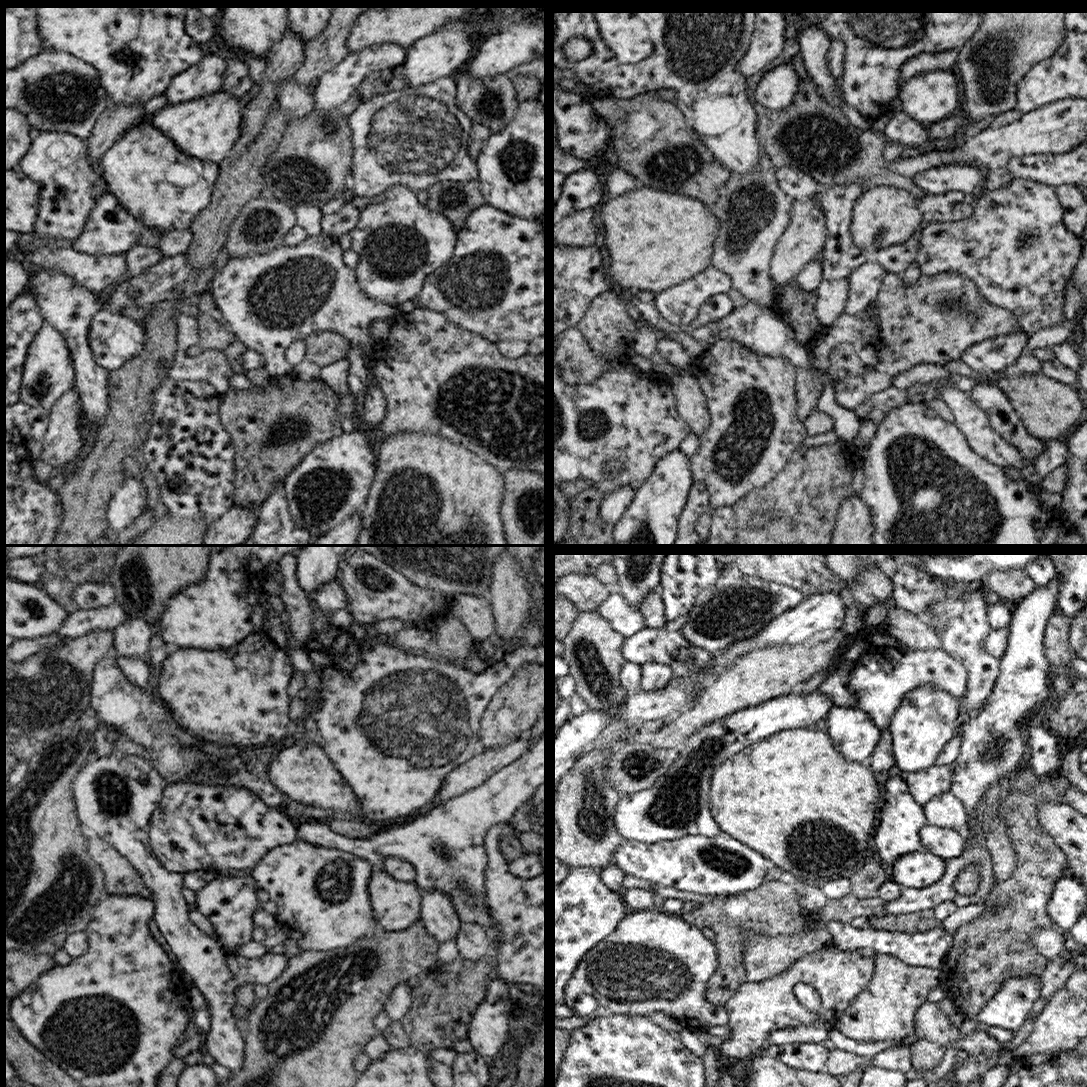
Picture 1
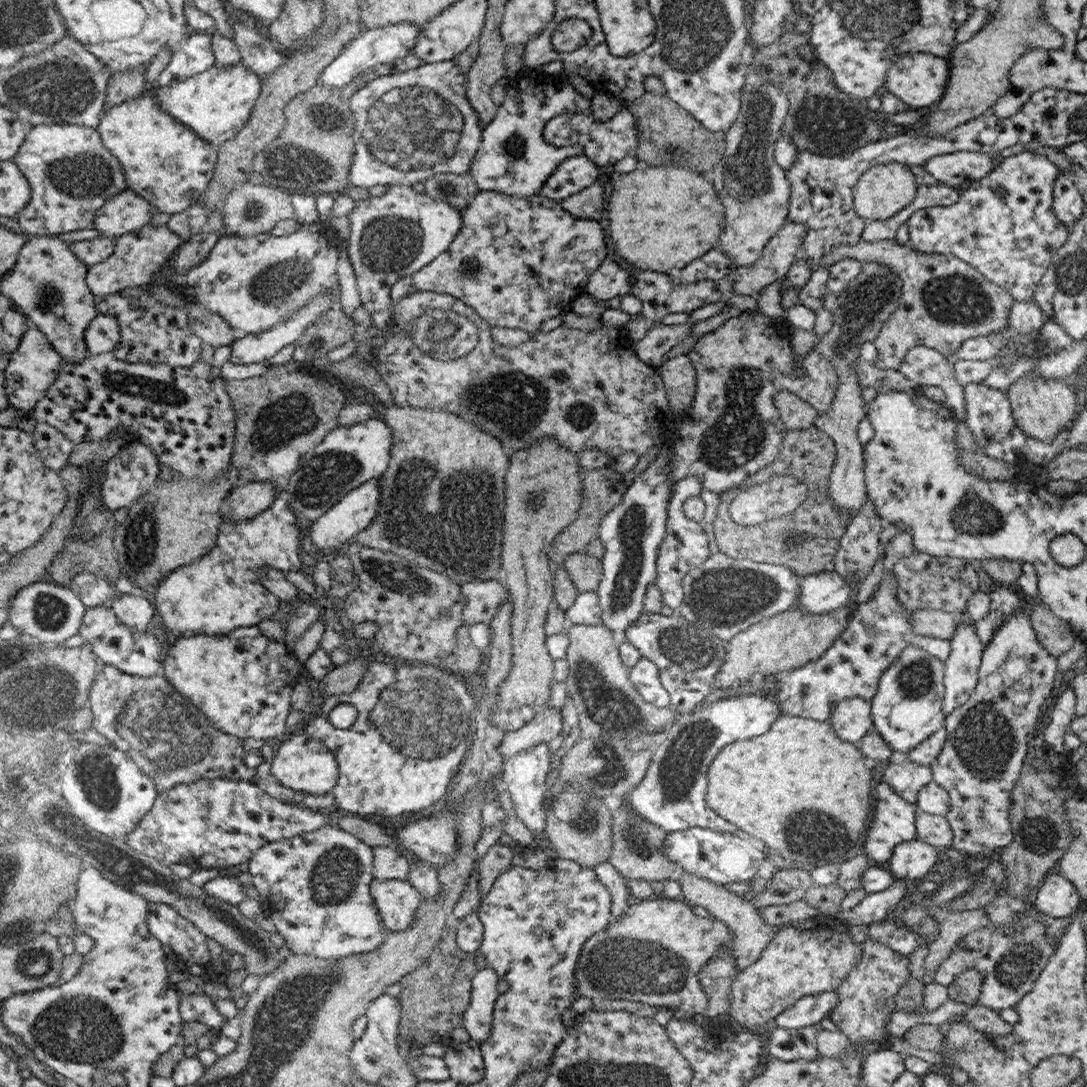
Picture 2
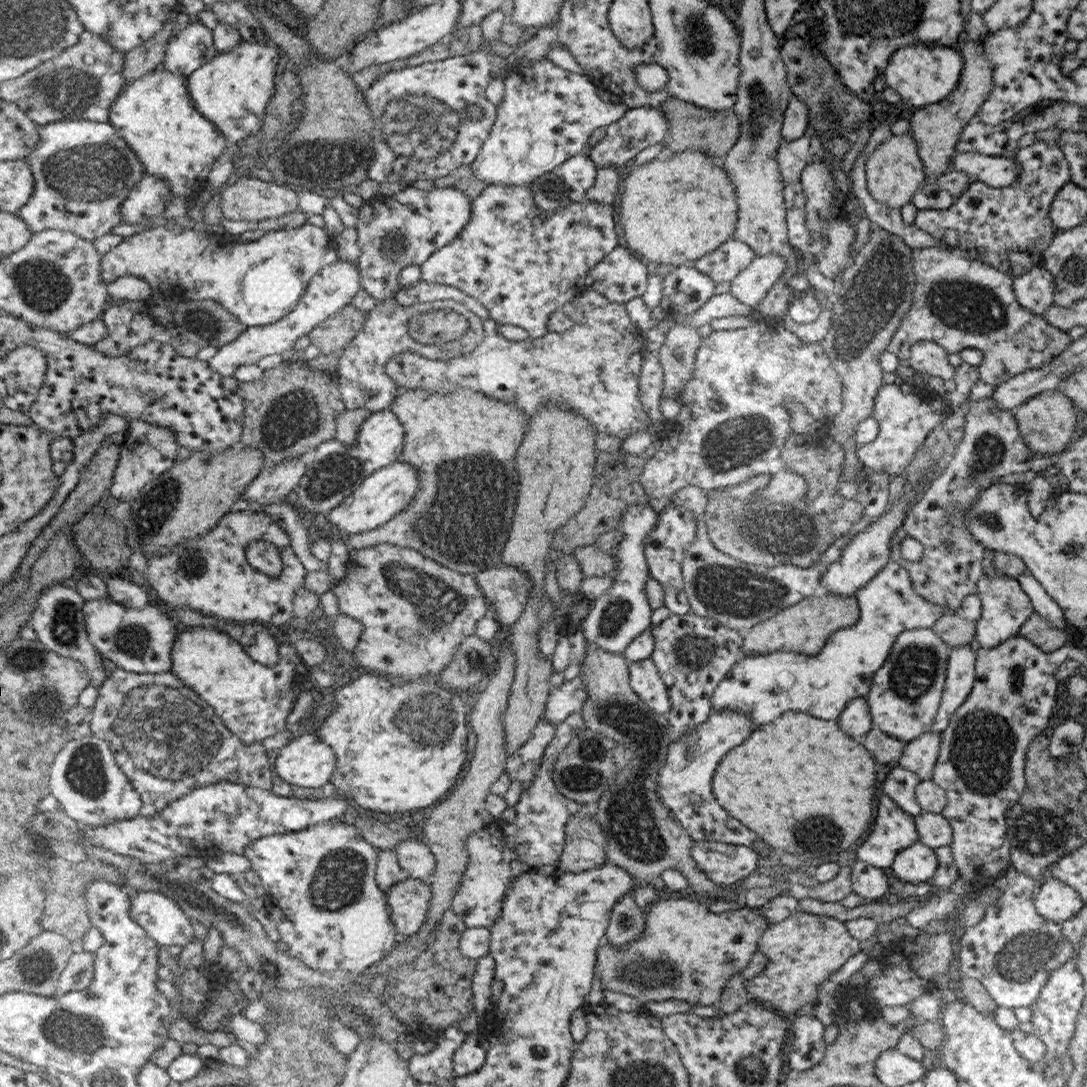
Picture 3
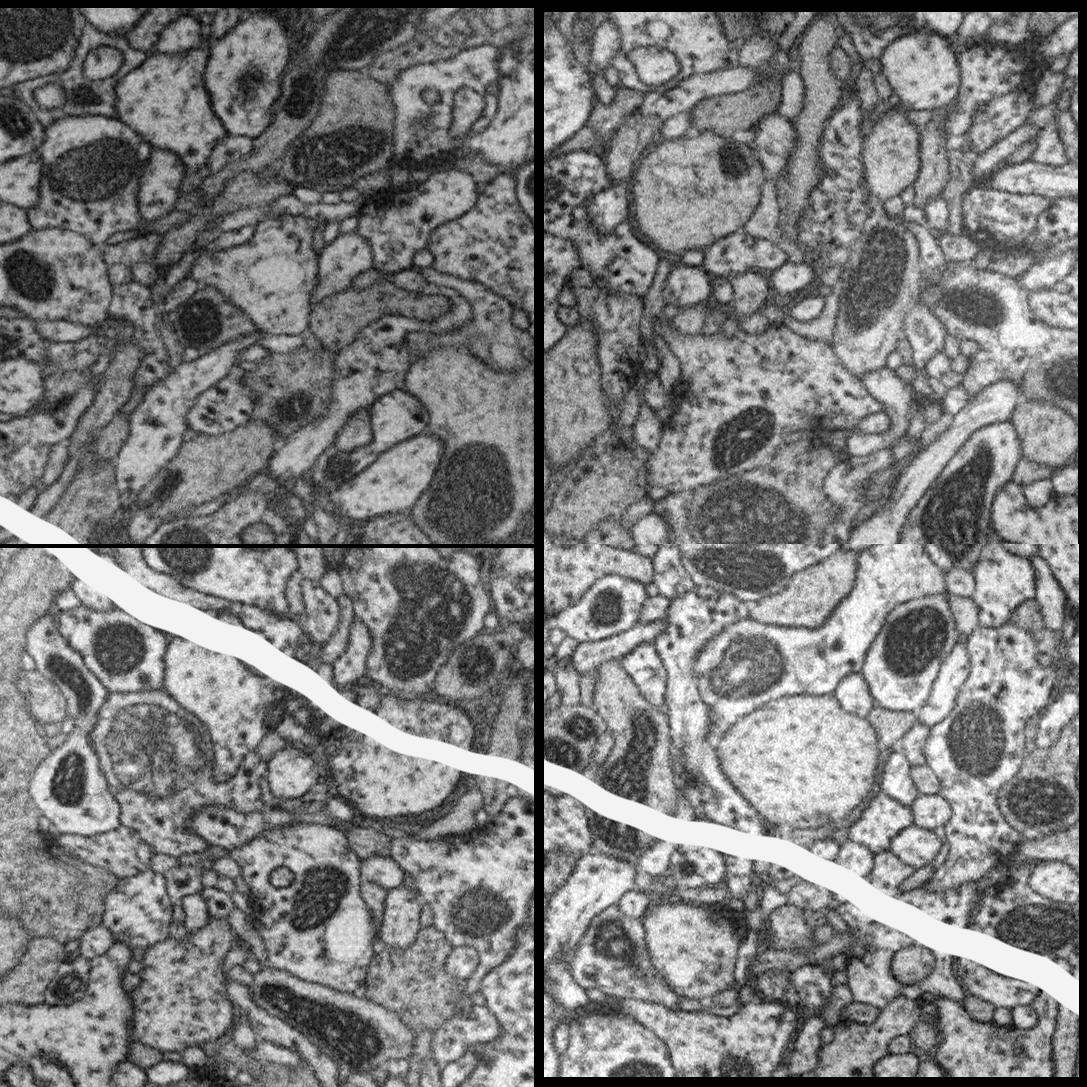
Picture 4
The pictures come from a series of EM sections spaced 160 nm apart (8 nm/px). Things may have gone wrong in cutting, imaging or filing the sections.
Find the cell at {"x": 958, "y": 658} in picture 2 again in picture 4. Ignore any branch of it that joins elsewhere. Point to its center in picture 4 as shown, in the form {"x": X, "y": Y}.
{"x": 955, "y": 669}

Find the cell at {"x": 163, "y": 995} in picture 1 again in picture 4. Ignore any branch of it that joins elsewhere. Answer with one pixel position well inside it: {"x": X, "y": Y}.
{"x": 90, "y": 1038}

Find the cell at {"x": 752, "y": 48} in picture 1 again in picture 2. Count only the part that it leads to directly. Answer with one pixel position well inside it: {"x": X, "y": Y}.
{"x": 775, "y": 2}

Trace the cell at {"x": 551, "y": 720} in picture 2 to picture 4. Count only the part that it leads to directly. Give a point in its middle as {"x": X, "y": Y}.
{"x": 588, "y": 656}

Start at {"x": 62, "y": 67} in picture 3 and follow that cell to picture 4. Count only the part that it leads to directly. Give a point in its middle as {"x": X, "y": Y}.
{"x": 84, "y": 97}

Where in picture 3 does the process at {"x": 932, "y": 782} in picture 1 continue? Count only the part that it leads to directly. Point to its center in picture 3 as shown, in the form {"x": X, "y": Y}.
{"x": 900, "y": 784}

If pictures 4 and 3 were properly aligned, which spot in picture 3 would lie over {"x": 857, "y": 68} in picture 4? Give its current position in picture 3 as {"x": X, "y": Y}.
{"x": 861, "y": 69}

